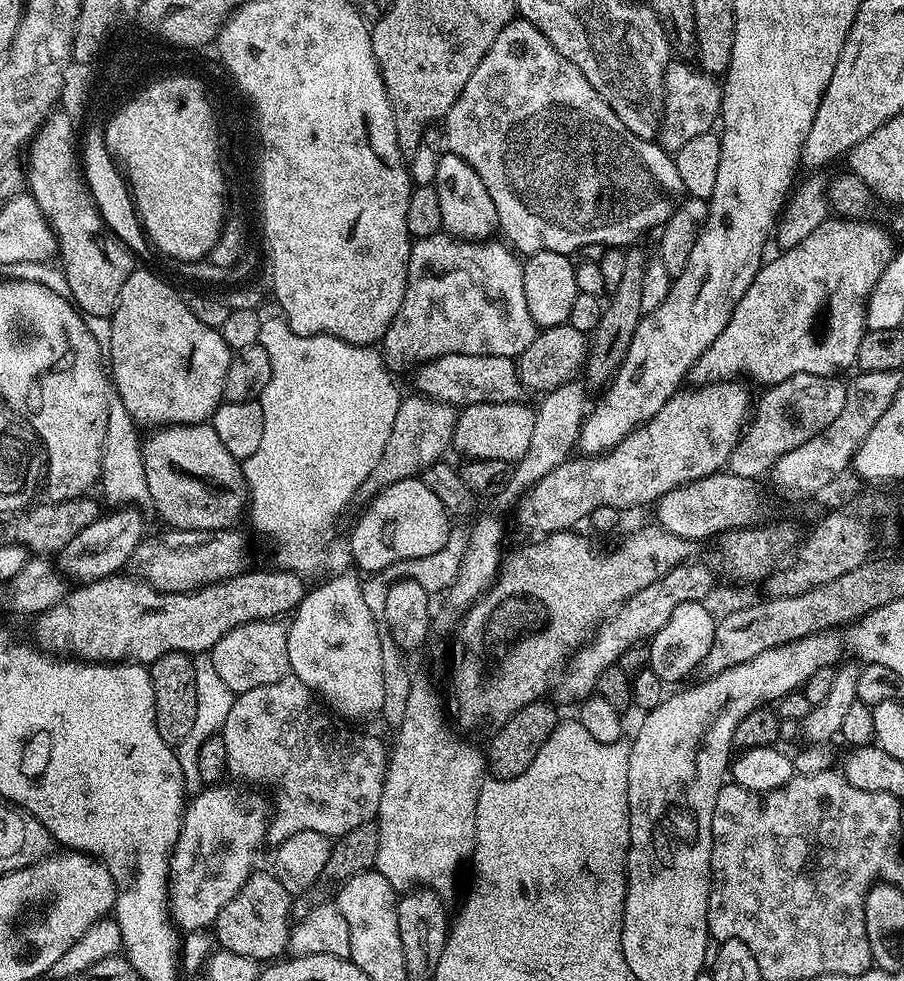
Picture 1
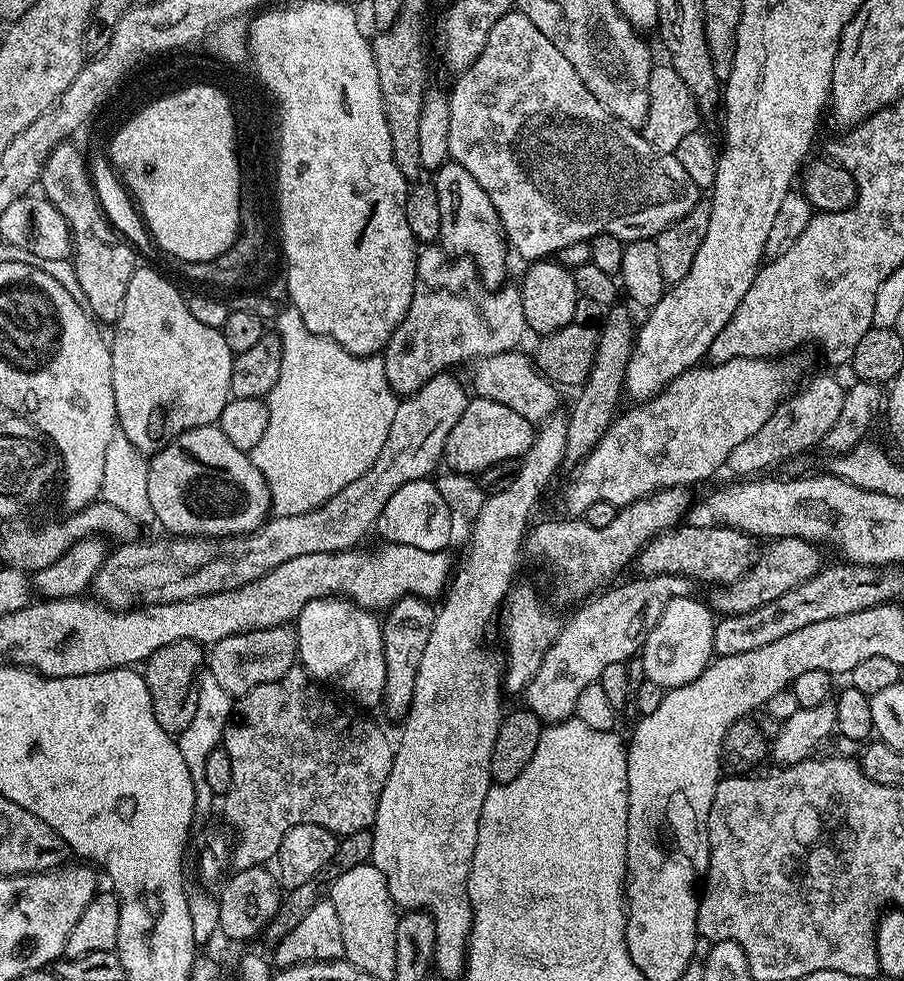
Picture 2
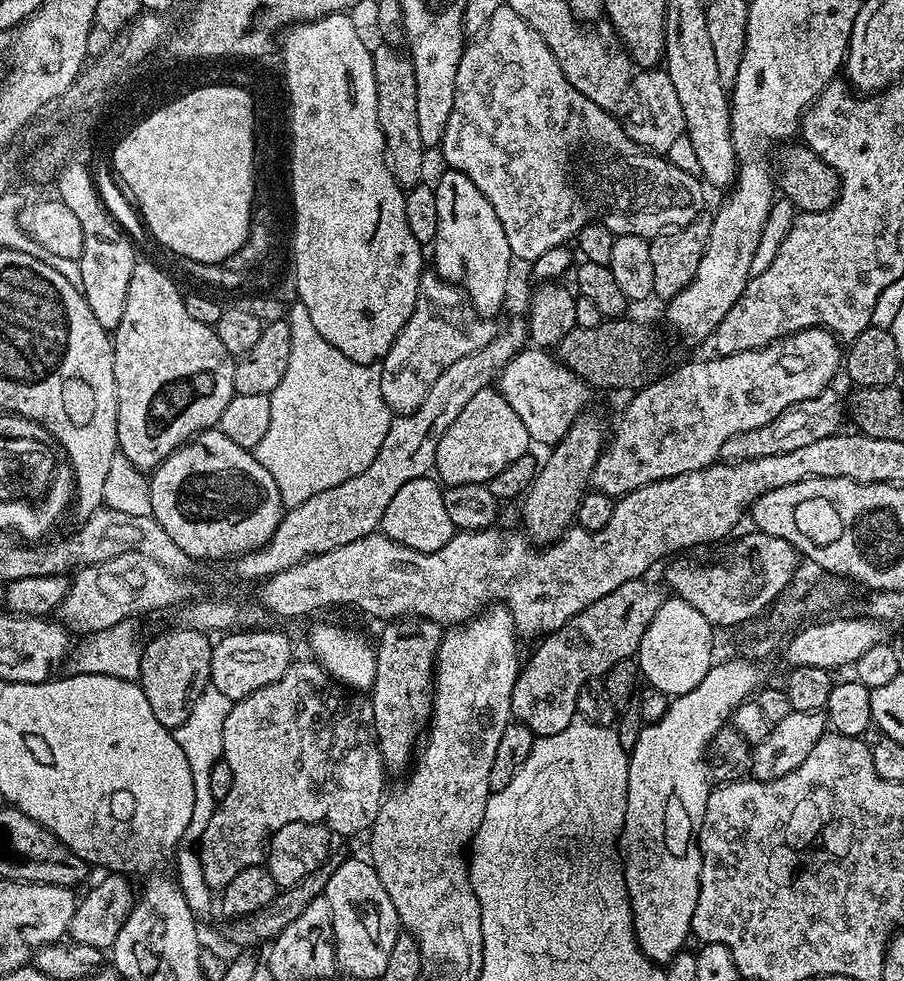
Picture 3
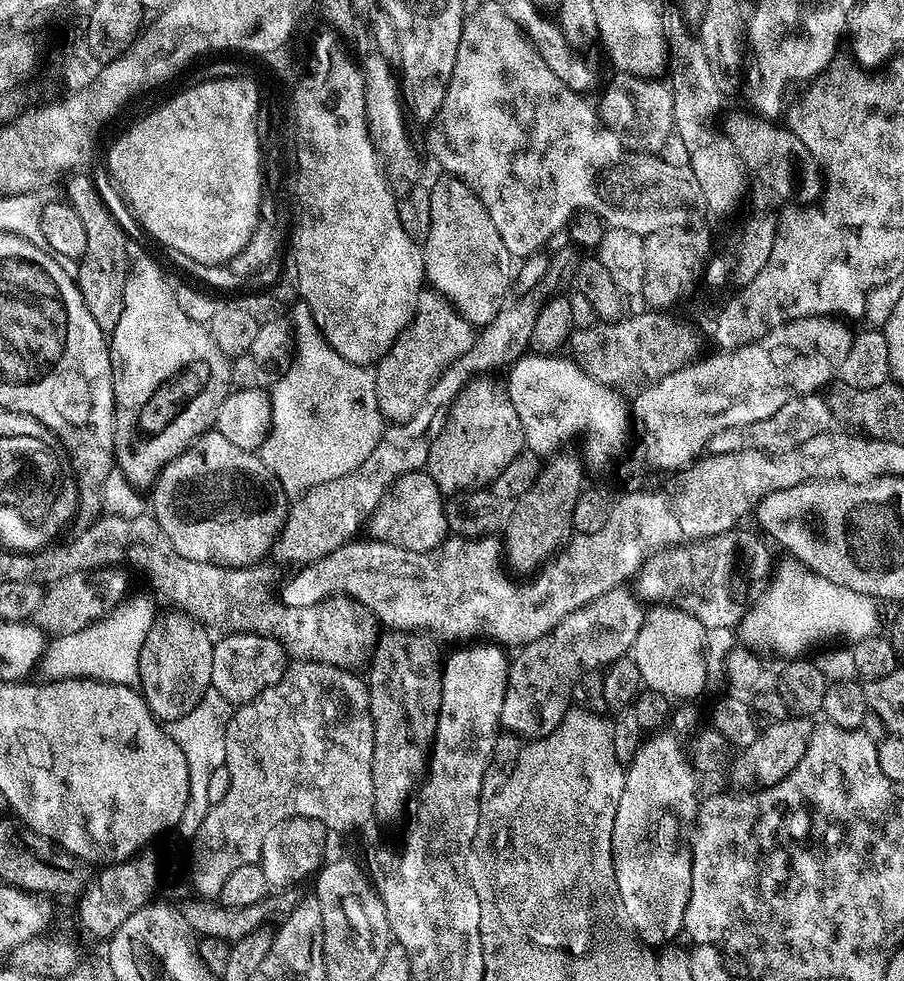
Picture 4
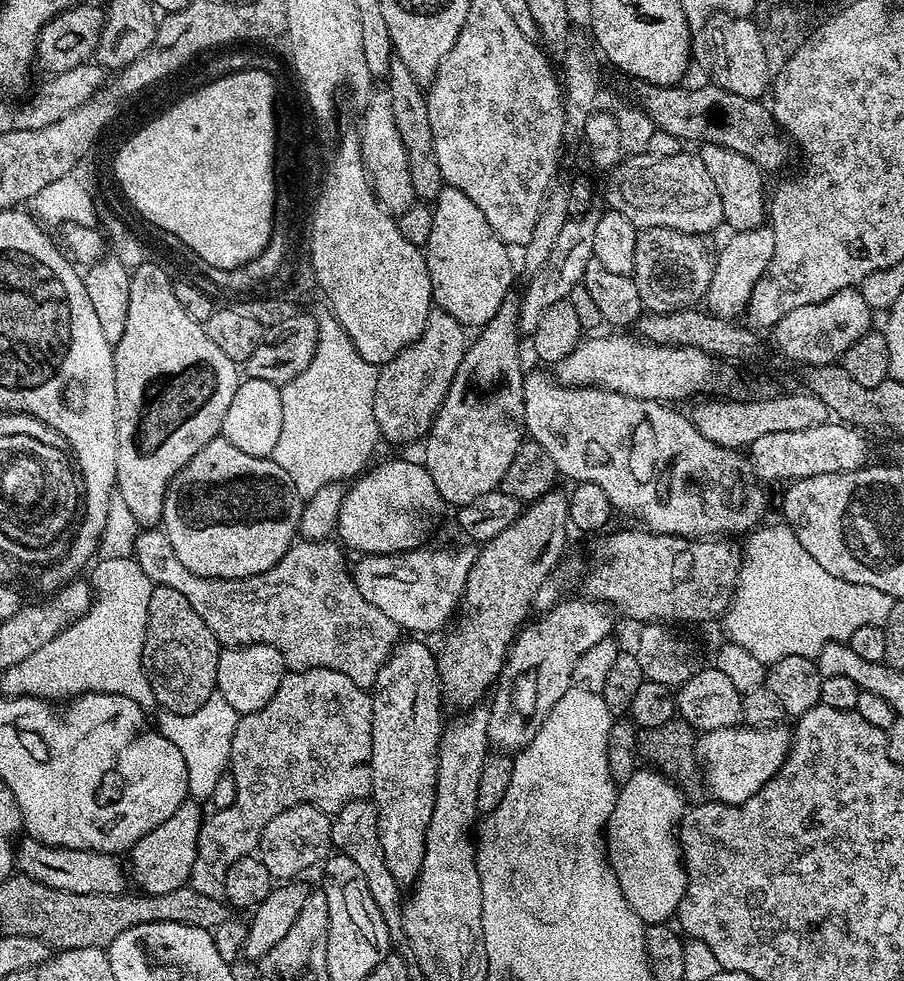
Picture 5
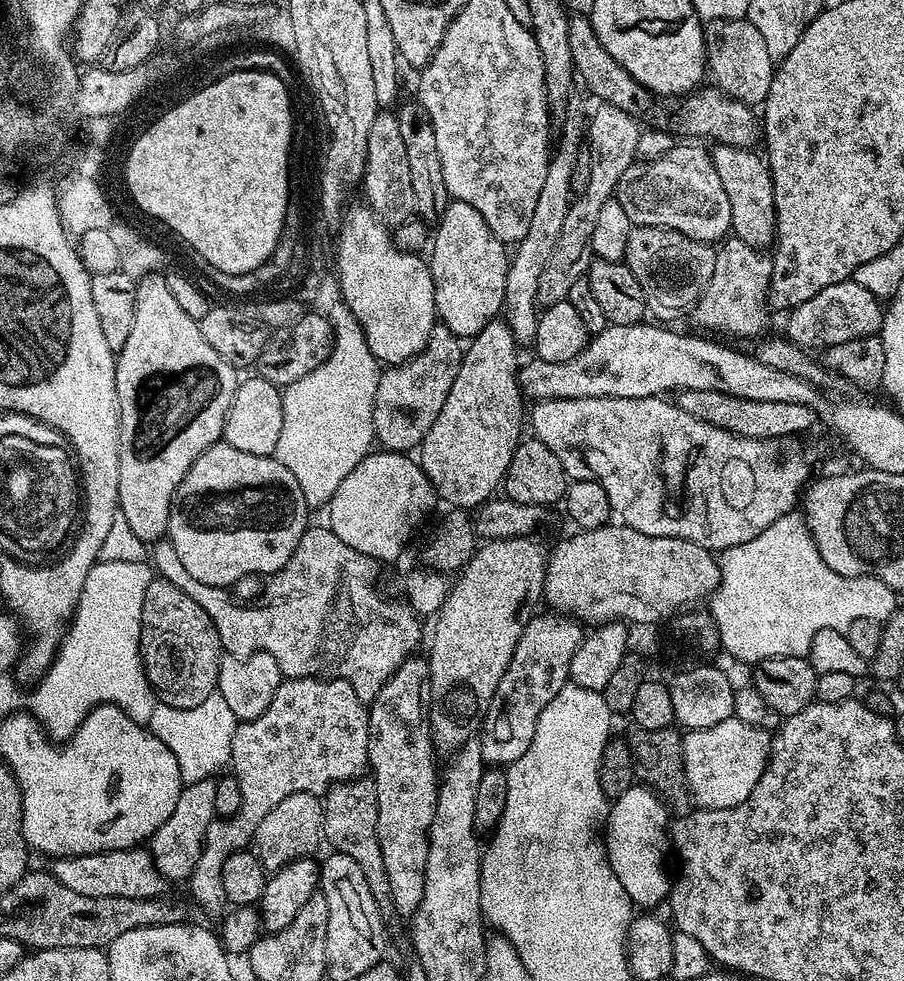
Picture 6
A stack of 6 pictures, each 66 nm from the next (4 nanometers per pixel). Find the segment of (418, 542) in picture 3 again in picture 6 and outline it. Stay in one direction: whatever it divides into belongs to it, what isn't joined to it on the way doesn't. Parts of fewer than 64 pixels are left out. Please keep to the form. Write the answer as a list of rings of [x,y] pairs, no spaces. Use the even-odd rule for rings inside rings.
[[[373,450],[342,478],[342,486],[334,490],[326,505],[326,524],[346,546],[358,550],[358,554],[366,554],[377,562],[396,560],[435,504],[438,504],[437,494],[411,455]]]

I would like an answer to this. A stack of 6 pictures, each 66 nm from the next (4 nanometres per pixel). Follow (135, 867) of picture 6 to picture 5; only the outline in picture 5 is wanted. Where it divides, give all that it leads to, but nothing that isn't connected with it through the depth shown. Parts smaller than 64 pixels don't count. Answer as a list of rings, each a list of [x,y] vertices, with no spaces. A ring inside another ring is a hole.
[[[31,838],[21,839],[14,848],[14,864],[23,875],[34,878],[46,886],[54,886],[54,890],[66,890],[70,894],[86,894],[87,896],[119,896],[125,891],[126,868],[120,865],[121,857],[110,852],[87,852],[73,848],[59,848]]]

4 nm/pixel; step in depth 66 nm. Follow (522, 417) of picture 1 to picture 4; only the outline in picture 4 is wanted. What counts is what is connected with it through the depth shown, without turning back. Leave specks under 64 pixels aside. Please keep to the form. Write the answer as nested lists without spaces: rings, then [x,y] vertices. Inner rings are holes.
[[[490,378],[471,379],[457,394],[440,432],[433,437],[429,447],[426,471],[430,478],[434,478],[438,490],[445,498],[451,498],[461,492],[487,489],[492,480],[498,478],[498,474],[502,474],[502,470],[506,470],[510,462],[514,462],[516,455],[525,451],[522,422],[518,422],[518,410],[514,408],[507,387],[501,381],[499,384],[496,380],[486,379]]]

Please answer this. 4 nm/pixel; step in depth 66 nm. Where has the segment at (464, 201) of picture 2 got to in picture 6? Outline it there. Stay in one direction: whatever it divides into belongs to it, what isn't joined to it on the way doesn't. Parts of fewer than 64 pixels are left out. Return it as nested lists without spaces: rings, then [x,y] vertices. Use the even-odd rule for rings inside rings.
[[[452,200],[446,206],[446,210],[442,214],[439,224],[435,225],[434,235],[430,240],[430,267],[432,269],[432,281],[434,282],[434,302],[436,303],[436,315],[439,323],[443,327],[449,328],[458,338],[475,338],[481,330],[486,327],[490,321],[497,319],[501,315],[504,307],[504,291],[506,290],[506,274],[508,273],[508,261],[510,259],[509,253],[506,251],[505,241],[499,240],[490,230],[490,226],[486,226],[486,222],[482,218],[482,214],[478,214],[478,210],[474,210],[474,206],[470,206],[461,200]]]

